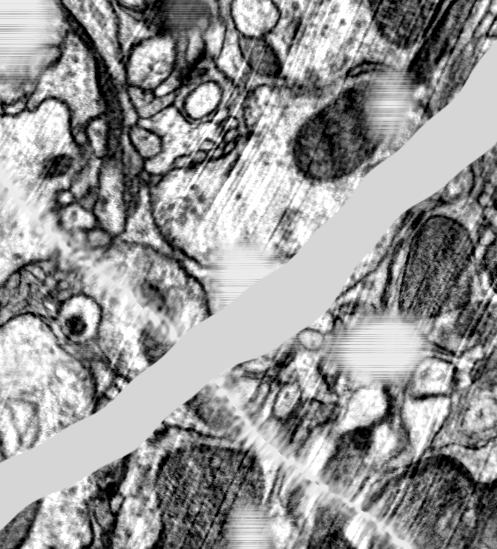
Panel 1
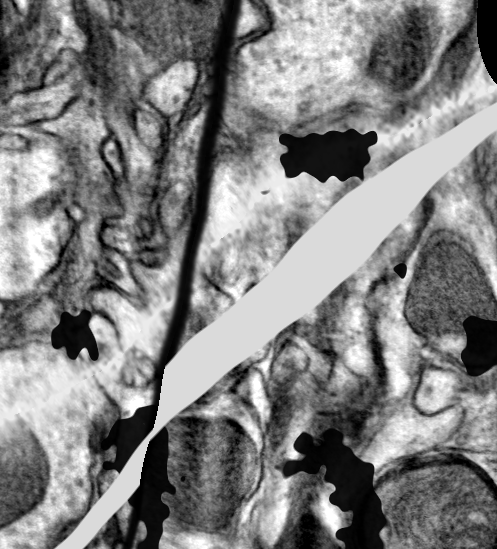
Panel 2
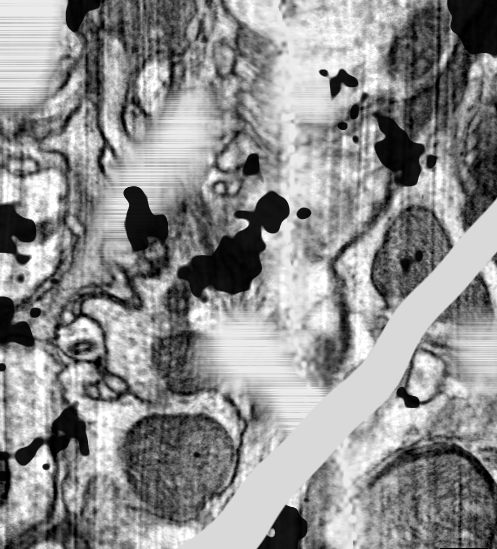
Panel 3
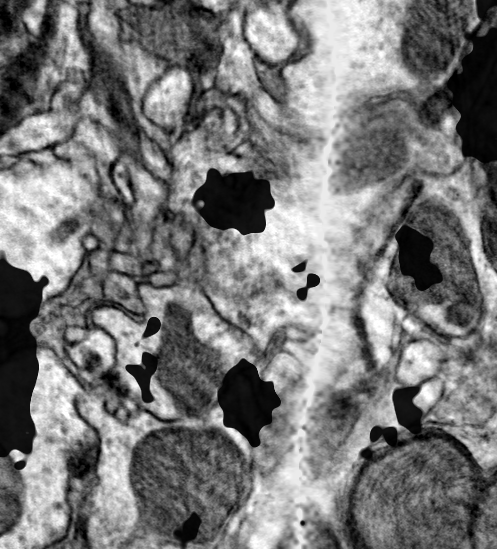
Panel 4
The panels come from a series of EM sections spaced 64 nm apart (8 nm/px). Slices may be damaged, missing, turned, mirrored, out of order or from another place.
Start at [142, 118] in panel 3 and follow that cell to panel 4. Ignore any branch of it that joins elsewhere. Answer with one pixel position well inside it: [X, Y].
[150, 154]

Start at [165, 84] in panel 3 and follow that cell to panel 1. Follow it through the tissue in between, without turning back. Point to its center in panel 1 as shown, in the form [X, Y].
[151, 63]

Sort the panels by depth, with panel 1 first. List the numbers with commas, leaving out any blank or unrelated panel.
1, 4, 2, 3

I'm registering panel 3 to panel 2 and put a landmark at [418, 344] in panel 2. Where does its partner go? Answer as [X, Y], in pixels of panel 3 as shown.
[383, 305]

